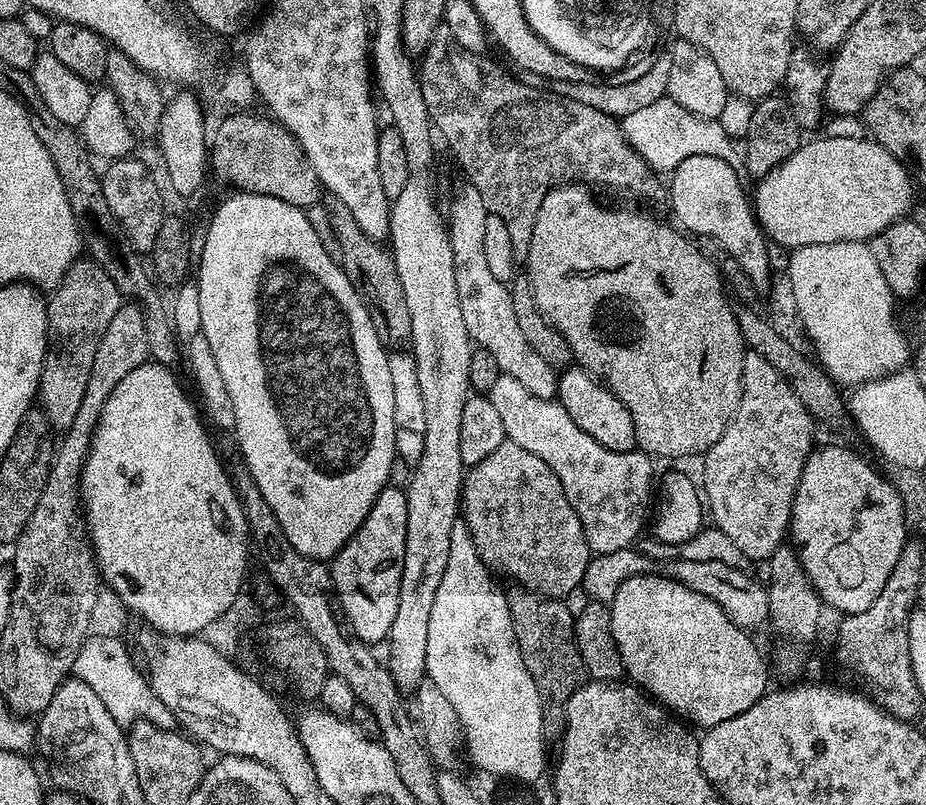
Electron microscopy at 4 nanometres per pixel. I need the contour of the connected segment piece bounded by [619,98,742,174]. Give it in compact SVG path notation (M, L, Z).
M671 98L645 106L635 114L626 114L619 121L628 145L647 162L657 174L671 174L680 162L694 155L713 155L726 163L739 165L742 160L734 140L720 125L719 119L707 120L698 114L690 114L686 106L678 106Z

